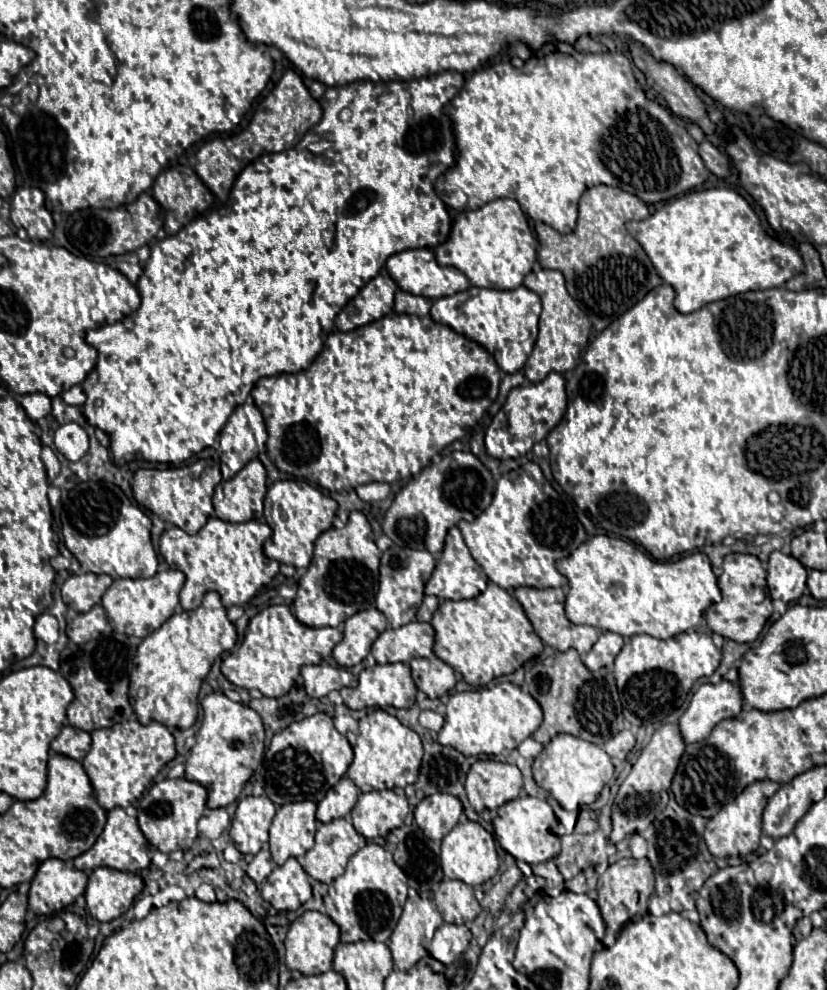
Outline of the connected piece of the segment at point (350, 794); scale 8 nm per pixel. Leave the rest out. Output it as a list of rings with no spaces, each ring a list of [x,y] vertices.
[[[342,777],[332,789],[328,789],[326,797],[318,803],[316,819],[322,823],[328,823],[332,819],[346,817],[356,805],[358,795],[360,795],[358,787],[348,777]]]

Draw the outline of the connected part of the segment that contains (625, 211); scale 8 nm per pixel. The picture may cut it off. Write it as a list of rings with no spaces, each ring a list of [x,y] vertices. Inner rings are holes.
[[[594,185],[588,187],[578,205],[578,225],[572,233],[556,233],[544,223],[536,223],[538,229],[538,263],[546,269],[562,271],[566,289],[576,305],[588,315],[596,331],[606,329],[610,321],[626,313],[630,305],[636,305],[650,289],[658,287],[658,277],[648,255],[640,243],[626,231],[626,221],[646,219],[648,207],[632,193],[618,187]]]

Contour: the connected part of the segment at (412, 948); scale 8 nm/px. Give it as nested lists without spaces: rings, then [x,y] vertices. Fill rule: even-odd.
[[[409,885],[408,889],[406,889],[406,905],[404,905],[402,917],[398,919],[398,925],[394,927],[394,933],[392,933],[390,943],[388,943],[388,947],[392,951],[394,967],[400,969],[400,971],[412,969],[424,955],[428,955],[428,946],[431,943],[432,935],[444,923],[433,899],[429,897],[429,892],[427,894],[428,896],[425,898],[420,895],[419,891],[411,888]]]

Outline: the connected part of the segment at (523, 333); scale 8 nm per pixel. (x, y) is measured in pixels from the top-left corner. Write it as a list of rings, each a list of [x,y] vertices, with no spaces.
[[[524,285],[508,291],[468,287],[466,291],[460,291],[456,295],[436,299],[430,309],[430,317],[436,323],[452,327],[464,337],[478,341],[478,345],[482,345],[496,359],[498,367],[504,373],[516,373],[524,367],[528,355],[534,349],[534,341],[538,337],[540,311],[540,297]]]

